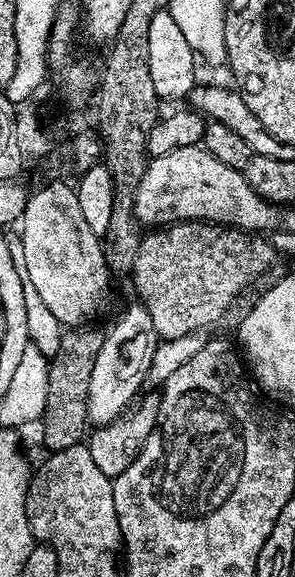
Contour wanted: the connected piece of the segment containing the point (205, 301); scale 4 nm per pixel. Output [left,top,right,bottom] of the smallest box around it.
[129,220,277,340]

